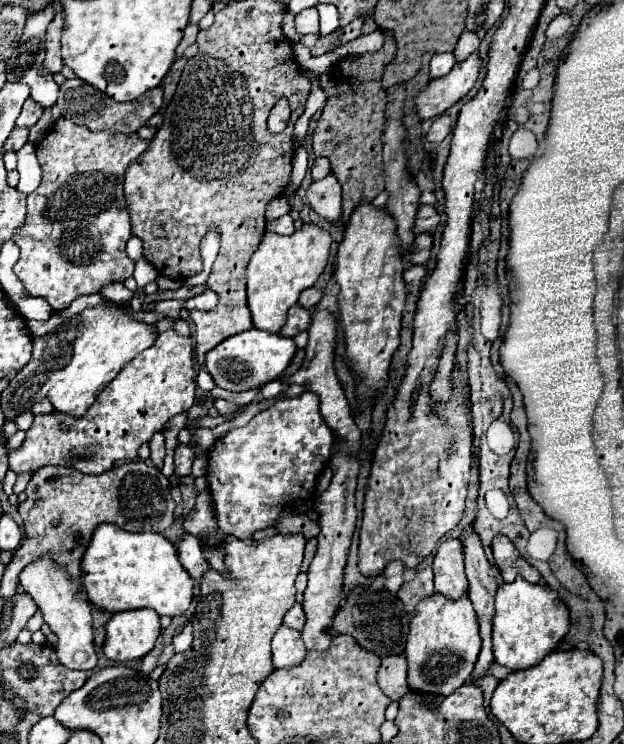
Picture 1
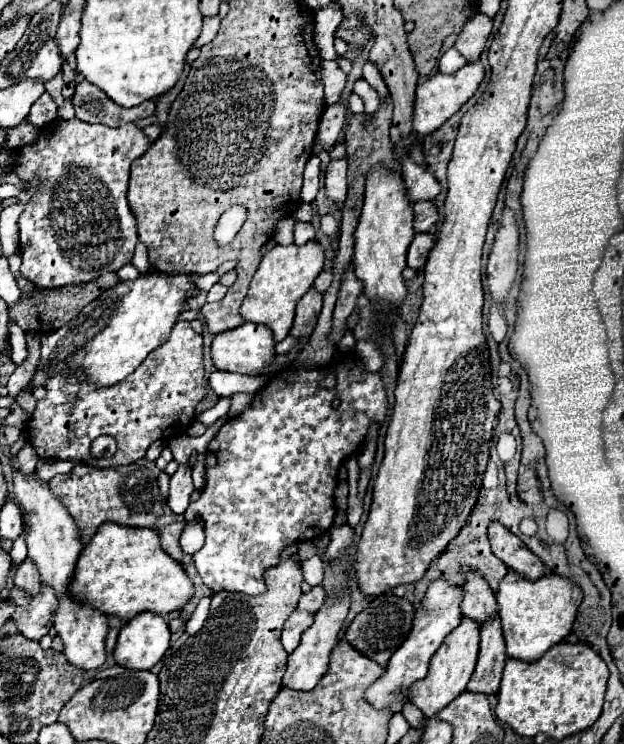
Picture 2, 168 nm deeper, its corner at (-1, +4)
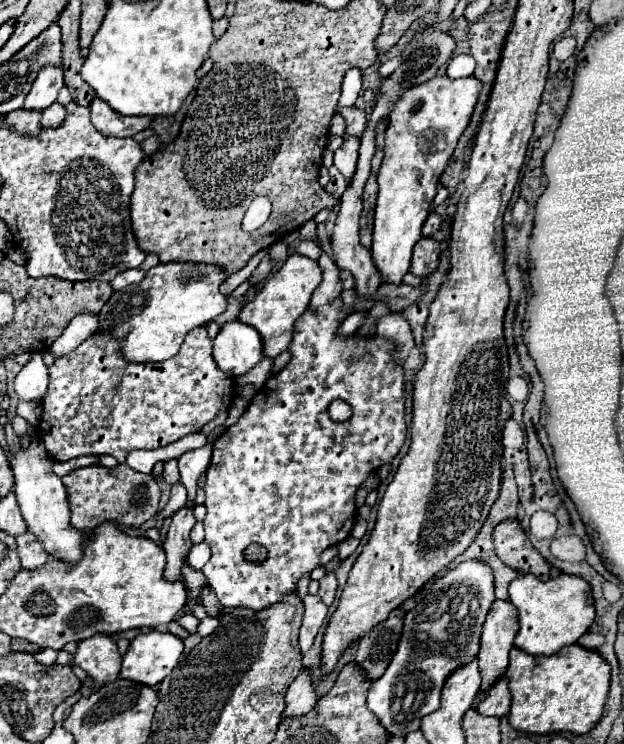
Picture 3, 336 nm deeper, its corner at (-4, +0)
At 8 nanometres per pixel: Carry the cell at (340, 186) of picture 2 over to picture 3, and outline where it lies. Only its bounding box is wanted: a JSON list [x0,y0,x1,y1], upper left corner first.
[334,138,360,182]

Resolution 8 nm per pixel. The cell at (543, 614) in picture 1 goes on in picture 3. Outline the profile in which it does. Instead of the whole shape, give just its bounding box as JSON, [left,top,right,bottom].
[510,574,594,656]

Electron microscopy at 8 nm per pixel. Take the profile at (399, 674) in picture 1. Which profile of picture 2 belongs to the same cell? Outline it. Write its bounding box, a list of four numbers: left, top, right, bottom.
[403,704,423,728]

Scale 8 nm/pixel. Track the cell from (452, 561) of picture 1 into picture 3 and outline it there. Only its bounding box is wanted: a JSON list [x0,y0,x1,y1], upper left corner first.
[480,600,518,690]

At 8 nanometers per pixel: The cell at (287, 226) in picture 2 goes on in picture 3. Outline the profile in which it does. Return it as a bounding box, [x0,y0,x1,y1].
[294,240,320,260]

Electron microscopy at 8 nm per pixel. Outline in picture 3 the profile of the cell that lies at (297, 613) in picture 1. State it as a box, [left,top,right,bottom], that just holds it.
[318,572,338,606]

